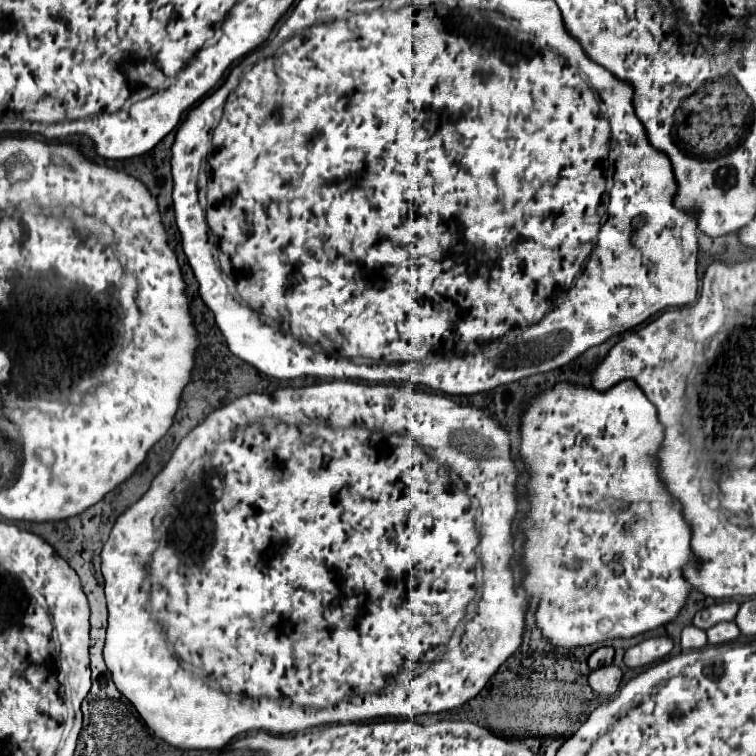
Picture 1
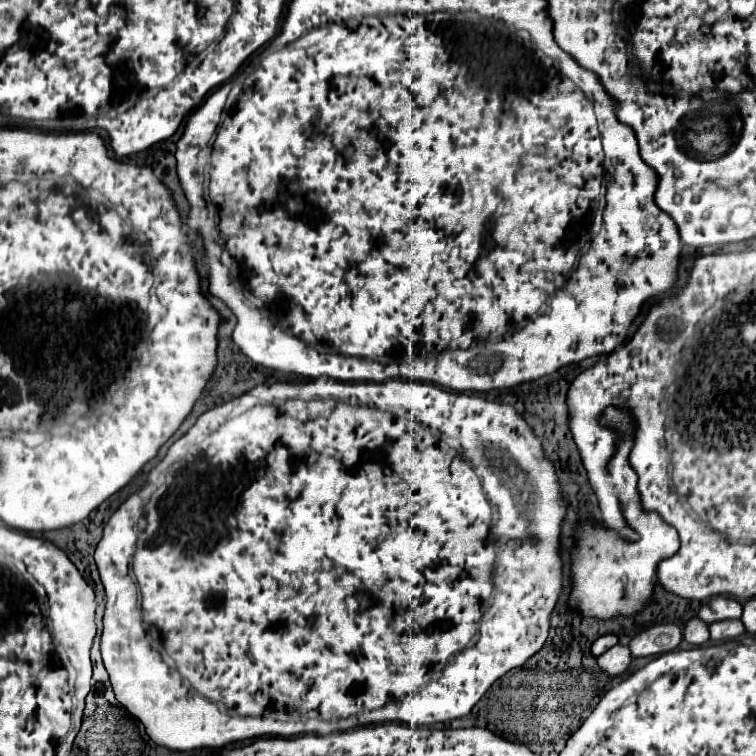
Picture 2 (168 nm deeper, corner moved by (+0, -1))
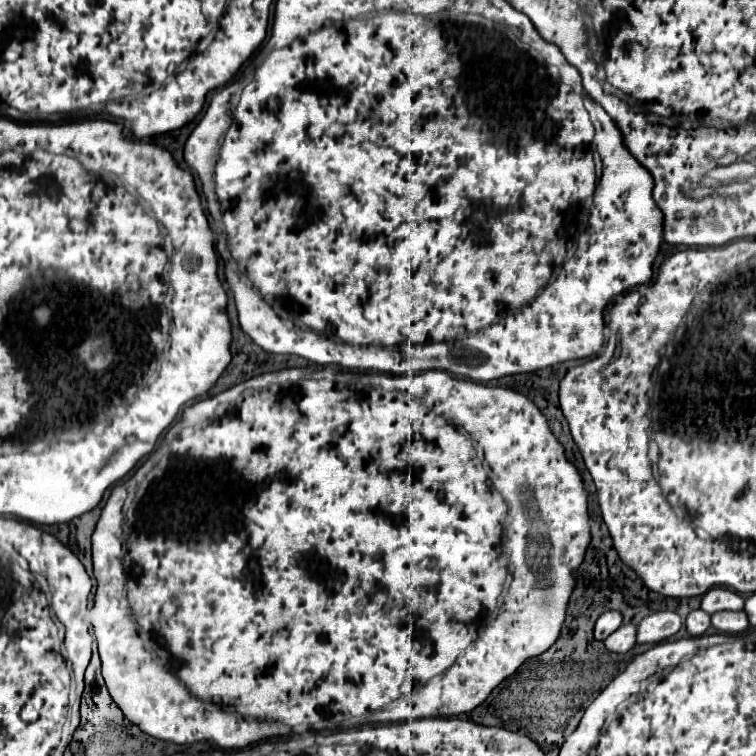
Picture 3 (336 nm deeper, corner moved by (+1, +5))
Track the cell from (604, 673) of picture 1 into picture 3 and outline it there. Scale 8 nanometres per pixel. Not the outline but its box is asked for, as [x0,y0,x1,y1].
[604,624,636,652]

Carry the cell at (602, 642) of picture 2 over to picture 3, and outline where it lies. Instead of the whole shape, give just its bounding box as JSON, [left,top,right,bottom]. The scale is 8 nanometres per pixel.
[594,610,622,640]

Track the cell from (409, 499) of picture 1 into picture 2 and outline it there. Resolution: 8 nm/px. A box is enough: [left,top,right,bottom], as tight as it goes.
[95,377,565,752]

